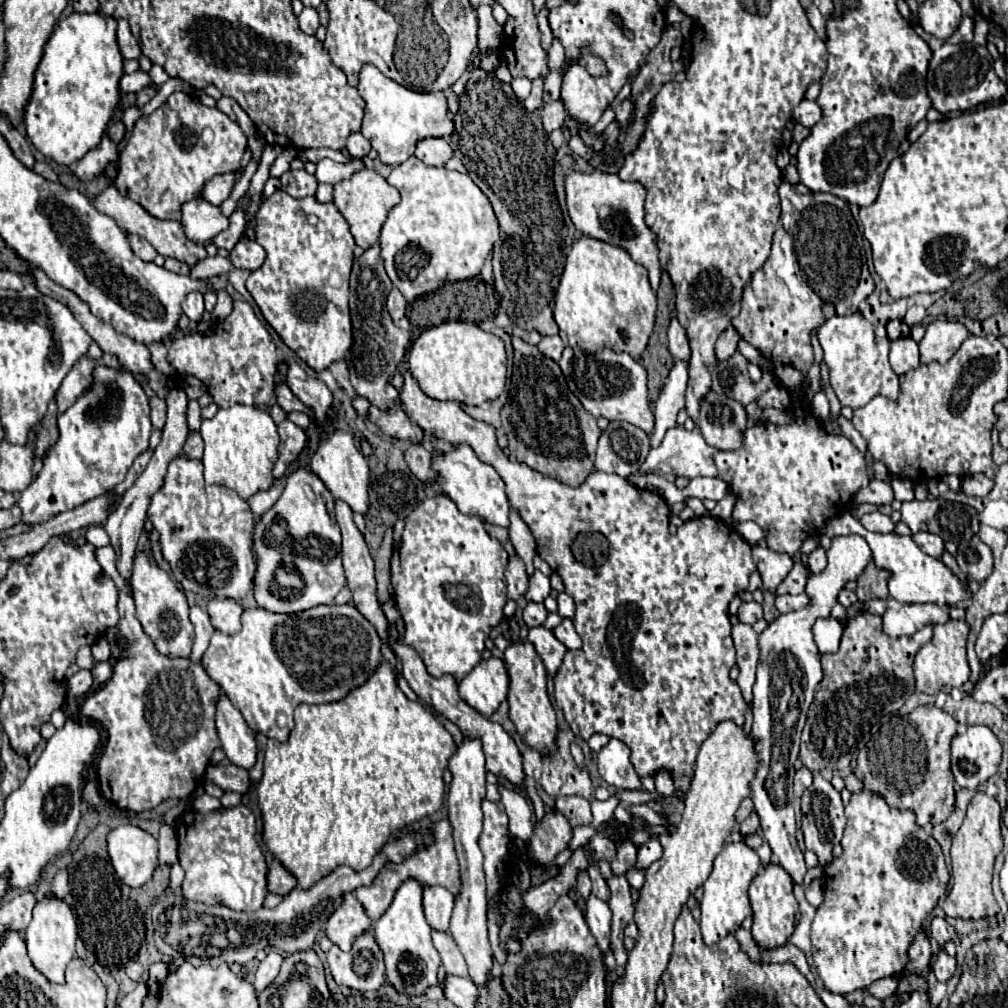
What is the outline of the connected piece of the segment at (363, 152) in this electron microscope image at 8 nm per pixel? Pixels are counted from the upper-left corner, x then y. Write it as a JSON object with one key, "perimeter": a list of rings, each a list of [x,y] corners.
{"perimeter":[[[354,133],[354,135],[350,135],[348,137],[348,145],[346,145],[346,149],[348,149],[348,153],[352,155],[352,157],[358,157],[358,159],[364,159],[368,153],[370,153],[370,141],[366,141],[360,133]]]}

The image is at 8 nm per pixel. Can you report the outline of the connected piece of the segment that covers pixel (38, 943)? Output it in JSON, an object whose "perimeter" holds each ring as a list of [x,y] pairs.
{"perimeter":[[[46,895],[42,901],[34,907],[34,917],[28,929],[24,931],[24,939],[28,945],[28,955],[34,963],[34,967],[46,975],[54,983],[64,983],[64,969],[70,963],[70,959],[76,957],[74,943],[78,939],[78,925],[74,919],[74,913],[70,905],[54,895]]]}

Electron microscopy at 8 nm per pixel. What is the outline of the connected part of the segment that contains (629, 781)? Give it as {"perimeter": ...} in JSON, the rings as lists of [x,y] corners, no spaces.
{"perimeter":[[[610,739],[606,747],[598,751],[598,771],[602,779],[618,791],[640,789],[640,777],[630,763],[630,749],[620,739]]]}

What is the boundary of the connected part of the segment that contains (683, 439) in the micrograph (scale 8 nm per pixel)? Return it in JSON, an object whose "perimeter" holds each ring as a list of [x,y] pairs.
{"perimeter":[[[684,427],[668,429],[660,447],[650,449],[644,465],[640,471],[660,471],[660,473],[672,473],[676,477],[694,479],[698,475],[708,477],[720,477],[718,469],[714,465],[714,449],[704,441],[704,437],[698,431],[686,431]]]}

